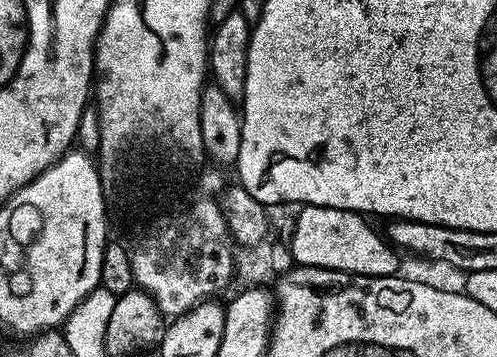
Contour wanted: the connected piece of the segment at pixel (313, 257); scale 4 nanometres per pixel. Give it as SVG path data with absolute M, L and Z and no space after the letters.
M303 206L294 223L293 235L288 240L294 259L292 261L297 266L330 268L331 271L350 272L351 275L392 276L397 274L401 270L399 259L401 256L367 223L369 222L357 211L334 209L328 206Z

